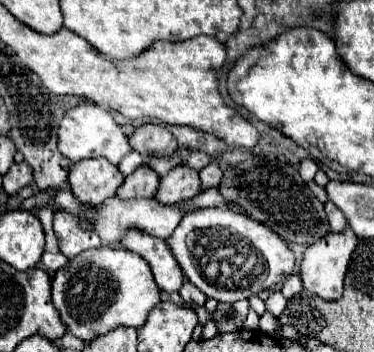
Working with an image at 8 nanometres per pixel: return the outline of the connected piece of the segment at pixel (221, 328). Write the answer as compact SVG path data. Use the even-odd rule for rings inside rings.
M249 301L235 303L219 303L213 311L213 321L217 325L217 333L233 333L243 329L243 321L249 311Z

